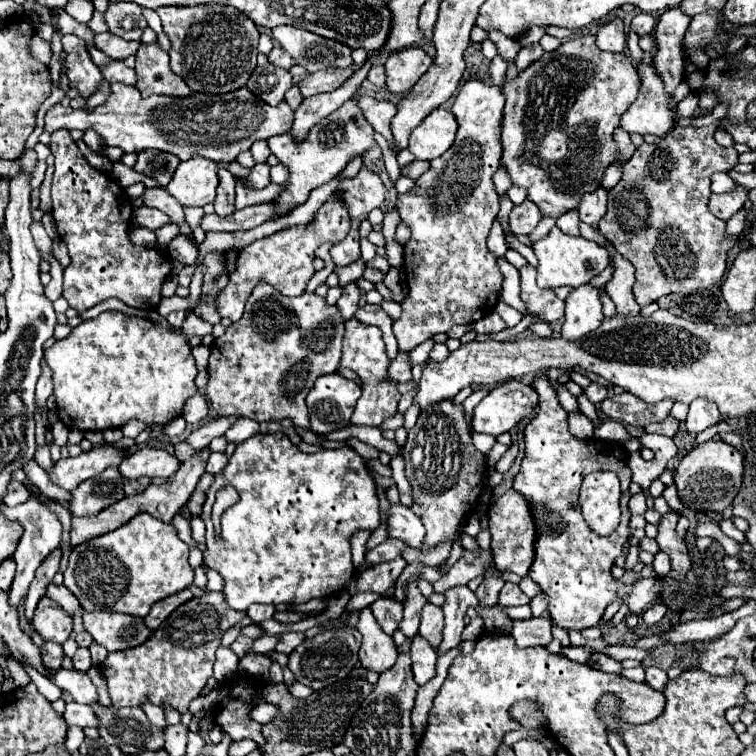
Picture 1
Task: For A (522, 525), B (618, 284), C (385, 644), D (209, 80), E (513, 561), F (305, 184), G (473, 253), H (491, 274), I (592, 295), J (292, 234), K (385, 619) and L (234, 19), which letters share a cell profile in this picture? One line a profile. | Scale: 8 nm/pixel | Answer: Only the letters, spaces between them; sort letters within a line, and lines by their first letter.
A E
B
C
D L
F
G H
I
J
K

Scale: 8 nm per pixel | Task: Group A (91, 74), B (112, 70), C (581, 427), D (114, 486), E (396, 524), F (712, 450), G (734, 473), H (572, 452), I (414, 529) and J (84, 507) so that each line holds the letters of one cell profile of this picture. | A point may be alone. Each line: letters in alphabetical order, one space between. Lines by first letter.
A
B
C
D J
E I
F G
H

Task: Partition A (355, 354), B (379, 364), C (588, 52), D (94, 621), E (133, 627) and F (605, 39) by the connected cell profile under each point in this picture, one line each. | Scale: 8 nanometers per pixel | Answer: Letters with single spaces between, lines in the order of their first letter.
A B
C
D E
F

